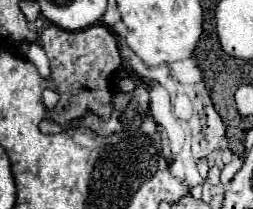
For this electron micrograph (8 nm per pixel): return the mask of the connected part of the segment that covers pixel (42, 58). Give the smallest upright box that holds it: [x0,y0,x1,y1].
[24,41,50,77]

